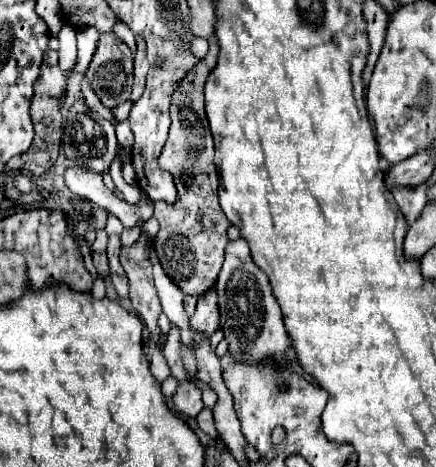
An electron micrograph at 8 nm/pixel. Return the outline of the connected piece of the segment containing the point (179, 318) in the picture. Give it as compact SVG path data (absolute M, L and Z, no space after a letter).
M151 250L151 260L153 260L153 276L155 276L155 288L163 306L163 312L169 316L171 324L175 324L181 330L181 342L191 344L193 342L193 332L189 332L189 316L183 308L183 298L185 294L171 282L167 280L161 264L157 264L157 256Z

